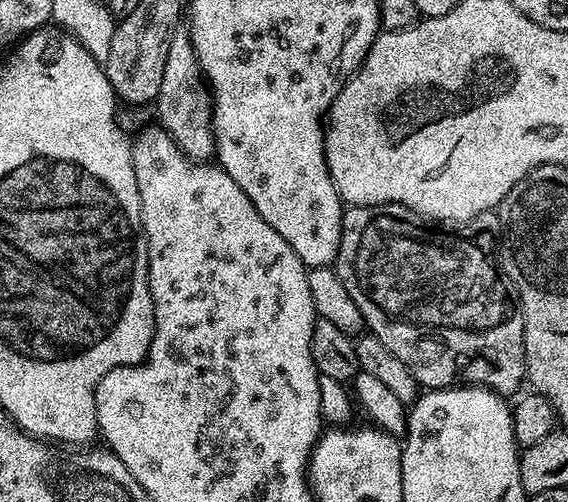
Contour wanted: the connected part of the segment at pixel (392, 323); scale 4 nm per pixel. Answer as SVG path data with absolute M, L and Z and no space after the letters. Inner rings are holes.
M379 204L378 206L366 206L357 208L348 206L344 209L342 218L342 234L340 245L336 255L334 271L336 277L346 286L350 298L354 298L354 306L358 306L360 319L366 325L367 331L394 354L394 358L400 359L406 370L414 374L414 378L421 386L428 390L438 388L451 388L453 386L479 386L490 388L493 392L509 394L508 392L519 393L520 383L523 385L526 380L524 371L524 319L520 309L520 298L516 295L516 289L512 287L504 269L499 267L494 259L494 253L498 248L498 216L495 211L483 212L482 215L453 226L448 222L437 222L427 218L414 218L406 206L401 204Z

